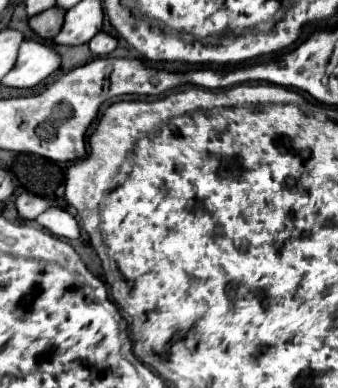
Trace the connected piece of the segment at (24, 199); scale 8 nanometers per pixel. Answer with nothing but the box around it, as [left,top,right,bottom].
[16,191,50,219]

